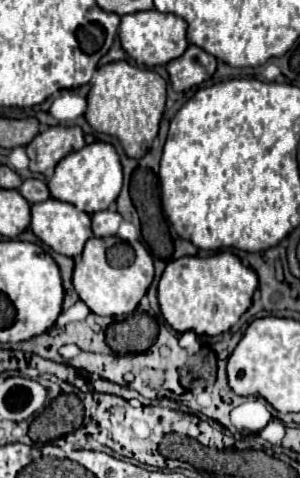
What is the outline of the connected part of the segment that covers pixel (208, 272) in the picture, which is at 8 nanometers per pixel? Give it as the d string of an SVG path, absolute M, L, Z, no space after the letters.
M216 252L208 258L186 256L168 262L158 284L158 302L162 316L176 332L192 330L200 336L218 336L228 332L252 306L256 288L256 272L246 268L232 252Z

